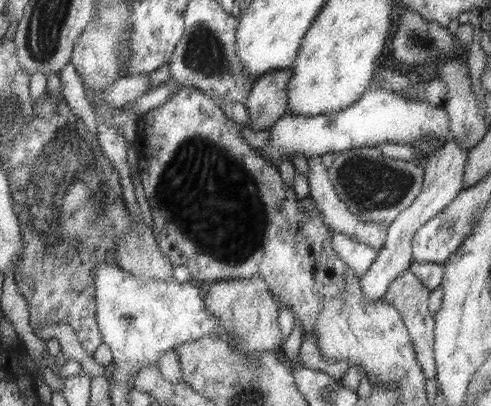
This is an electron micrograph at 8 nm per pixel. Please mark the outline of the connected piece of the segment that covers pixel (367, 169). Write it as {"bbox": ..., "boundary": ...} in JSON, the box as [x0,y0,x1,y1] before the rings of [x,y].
{"bbox":[329,146,425,225],"boundary":[[[366,146],[334,155],[329,176],[338,190],[338,196],[348,204],[352,213],[364,221],[387,222],[390,225],[400,213],[414,204],[422,192],[425,168],[416,162],[385,157],[378,146]]]}

